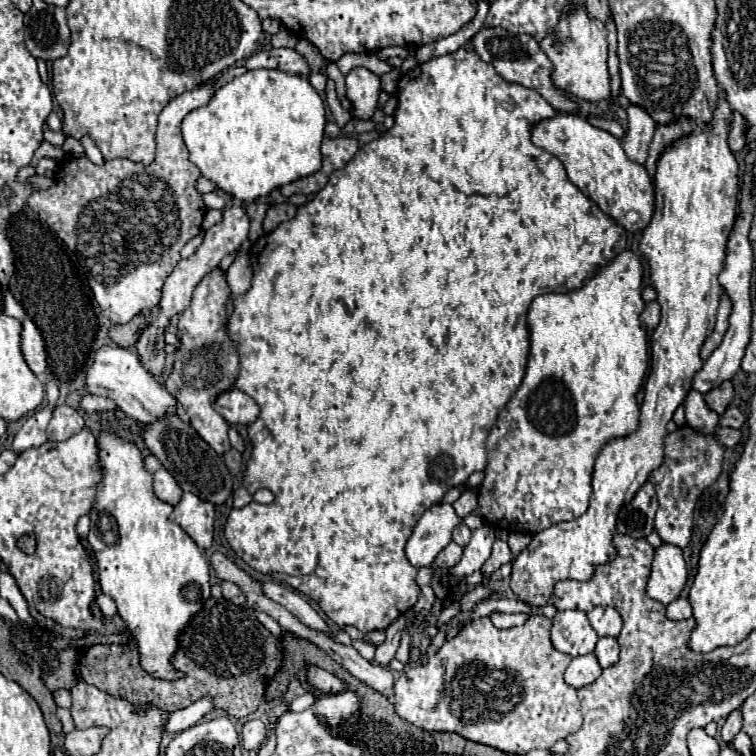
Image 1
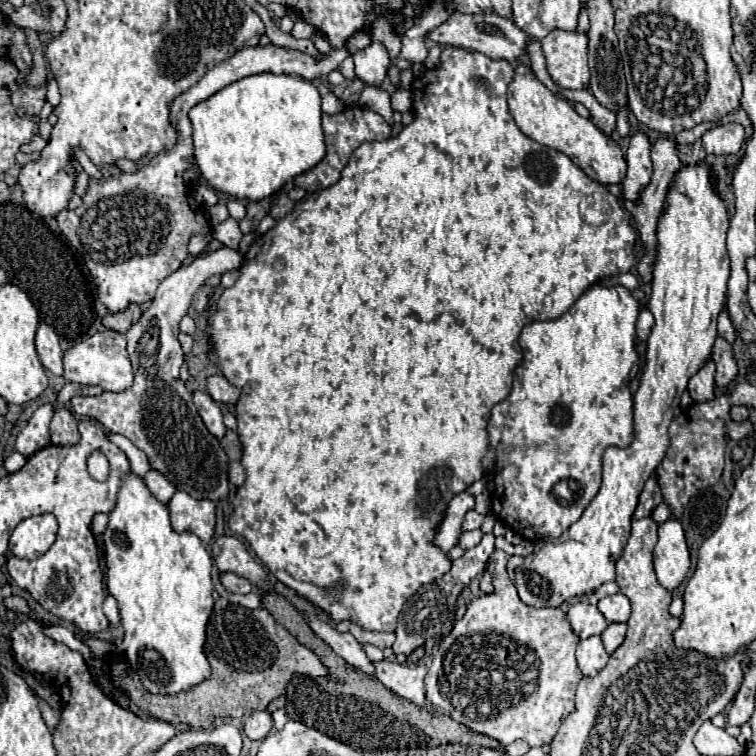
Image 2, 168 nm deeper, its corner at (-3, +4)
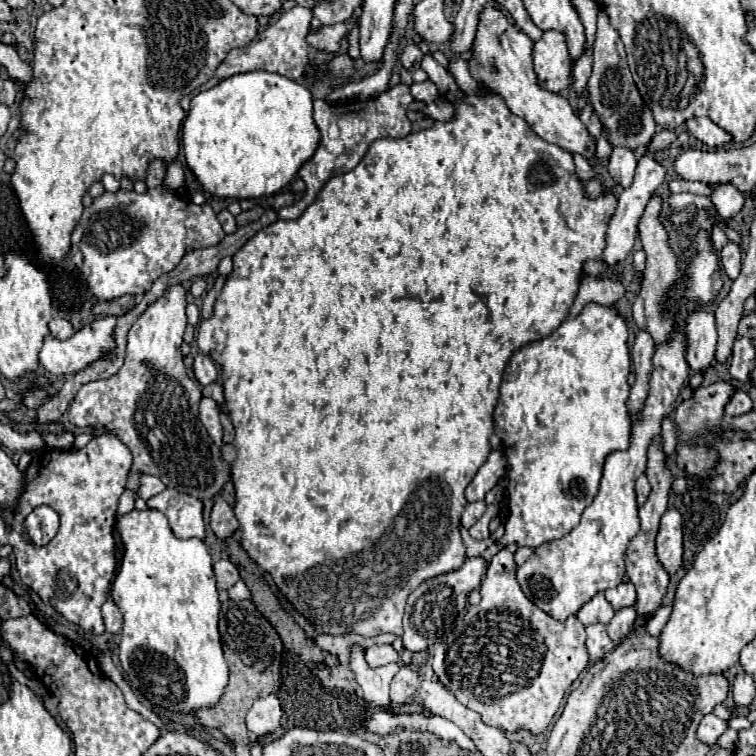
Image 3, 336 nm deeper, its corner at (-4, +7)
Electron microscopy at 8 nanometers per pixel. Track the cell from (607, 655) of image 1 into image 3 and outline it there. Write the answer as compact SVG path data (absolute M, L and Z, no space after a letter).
M635 607L619 609L619 611L615 613L615 617L611 619L611 623L607 625L607 633L609 633L611 641L613 641L615 645L621 643L621 639L631 633L633 623L635 623Z

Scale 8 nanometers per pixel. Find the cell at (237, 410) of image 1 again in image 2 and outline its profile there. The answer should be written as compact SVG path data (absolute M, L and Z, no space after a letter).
M212 374L206 376L206 392L216 400L216 402L224 402L224 404L236 404L240 392L238 388L234 388L222 374Z

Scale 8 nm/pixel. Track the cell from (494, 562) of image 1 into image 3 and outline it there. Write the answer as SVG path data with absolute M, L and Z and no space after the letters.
M505 547L489 563L487 577L481 583L481 603L469 607L463 621L441 639L433 653L433 671L443 687L455 695L455 699L481 715L481 721L501 729L503 733L517 733L521 729L531 735L545 733L553 715L557 713L565 691L587 667L589 655L585 649L585 627L575 615L565 621L557 621L533 605L521 591L515 579L517 565L513 553Z

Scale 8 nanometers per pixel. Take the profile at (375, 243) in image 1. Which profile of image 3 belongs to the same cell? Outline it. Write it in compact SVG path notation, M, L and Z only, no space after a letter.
M481 89L479 95L465 93L461 101L453 103L453 111L455 113L449 121L433 121L431 127L421 129L417 133L409 133L403 139L377 139L367 149L361 163L349 173L331 177L327 181L327 185L317 193L315 201L295 221L275 221L269 227L261 229L255 237L251 237L251 241L247 241L247 245L243 245L243 249L239 249L239 253L235 253L235 257L233 257L233 271L231 271L225 287L221 289L219 297L215 299L213 315L209 319L201 319L201 323L199 323L197 345L205 355L211 355L213 361L221 365L225 401L227 401L229 417L231 417L233 427L235 427L233 445L237 449L237 461L231 465L231 479L233 479L233 485L235 485L235 499L237 499L233 511L235 511L235 517L241 525L241 547L249 553L249 557L261 569L271 573L277 587L287 595L287 599L293 603L293 607L299 613L303 613L313 625L317 625L317 629L321 633L337 635L337 633L355 631L363 637L375 637L379 633L401 635L403 633L401 617L403 617L403 607L405 607L405 601L409 597L409 593L413 589L417 589L425 579L455 571L463 565L465 547L463 547L461 535L459 535L461 513L467 505L463 491L467 487L467 475L469 475L469 481L471 481L491 453L489 437L493 433L493 409L495 409L495 403L499 399L499 385L501 385L501 379L503 379L505 365L519 347L523 347L523 345L535 341L535 339L547 337L549 333L553 333L565 321L565 317L569 315L569 309L575 301L581 277L583 277L583 263L589 261L589 259L603 259L607 221L611 219L611 213L615 213L617 197L611 191L605 191L603 195L599 195L595 199L589 199L587 193L585 193L583 181L579 179L579 175L575 171L573 155L569 151L565 151L563 147L547 143L539 135L535 135L523 119L515 117L509 111L509 107L505 105L503 97L499 97L499 93L495 93L491 89Z

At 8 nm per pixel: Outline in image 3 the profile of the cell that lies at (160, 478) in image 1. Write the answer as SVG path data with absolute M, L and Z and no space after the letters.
M141 475L141 485L139 485L139 495L147 501L151 499L153 495L161 493L165 489L163 481L159 481L159 477L155 475Z

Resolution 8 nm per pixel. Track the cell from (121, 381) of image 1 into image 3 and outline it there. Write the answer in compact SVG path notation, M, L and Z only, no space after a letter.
M103 317L99 321L93 321L91 325L81 327L71 339L67 341L59 341L51 335L45 337L43 349L39 351L39 363L53 375L75 375L79 371L83 371L87 365L113 355L115 351L115 317Z

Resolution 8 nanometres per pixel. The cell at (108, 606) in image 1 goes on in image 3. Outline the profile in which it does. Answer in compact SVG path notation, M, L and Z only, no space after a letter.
M111 597L103 605L103 619L105 619L105 627L107 627L109 633L119 633L121 631L123 617L121 617L121 611L117 609L117 605L113 603Z

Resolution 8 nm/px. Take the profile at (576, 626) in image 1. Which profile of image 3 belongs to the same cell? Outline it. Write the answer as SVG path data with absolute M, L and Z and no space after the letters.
M597 593L589 603L585 603L579 611L577 611L577 619L587 627L587 625L593 625L593 623L609 623L611 617L613 617L613 609L611 605L607 603L605 595L603 593Z

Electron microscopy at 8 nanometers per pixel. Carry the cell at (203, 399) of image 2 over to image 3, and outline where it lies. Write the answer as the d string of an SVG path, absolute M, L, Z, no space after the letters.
M203 397L201 399L201 405L199 405L199 417L205 425L205 429L209 431L211 439L221 445L221 437L223 437L223 429L221 429L221 421L219 421L219 409L217 409L217 403L213 399L207 399Z

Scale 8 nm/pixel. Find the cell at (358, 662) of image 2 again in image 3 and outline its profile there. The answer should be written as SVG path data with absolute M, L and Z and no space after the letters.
M351 645L349 649L349 661L351 661L351 671L355 673L355 679L363 691L365 701L371 707L389 707L389 681L393 675L399 671L397 663L389 663L383 667L369 667L365 659L365 649L361 645Z

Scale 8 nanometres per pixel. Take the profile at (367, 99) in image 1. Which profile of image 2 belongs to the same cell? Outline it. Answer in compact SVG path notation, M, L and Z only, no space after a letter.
M372 40L370 46L354 52L352 58L356 64L356 76L360 80L364 80L366 84L374 84L374 86L382 84L390 66L390 56L382 42Z

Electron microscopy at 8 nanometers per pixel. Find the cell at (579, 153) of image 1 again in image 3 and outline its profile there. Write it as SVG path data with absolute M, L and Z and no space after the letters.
M485 7L479 13L479 27L469 67L473 79L481 87L489 87L499 93L505 99L509 111L525 119L543 141L555 143L569 153L579 153L587 159L595 157L595 141L571 109L569 101L563 95L555 95L539 85L539 77L533 69L533 41L515 29L497 7Z

